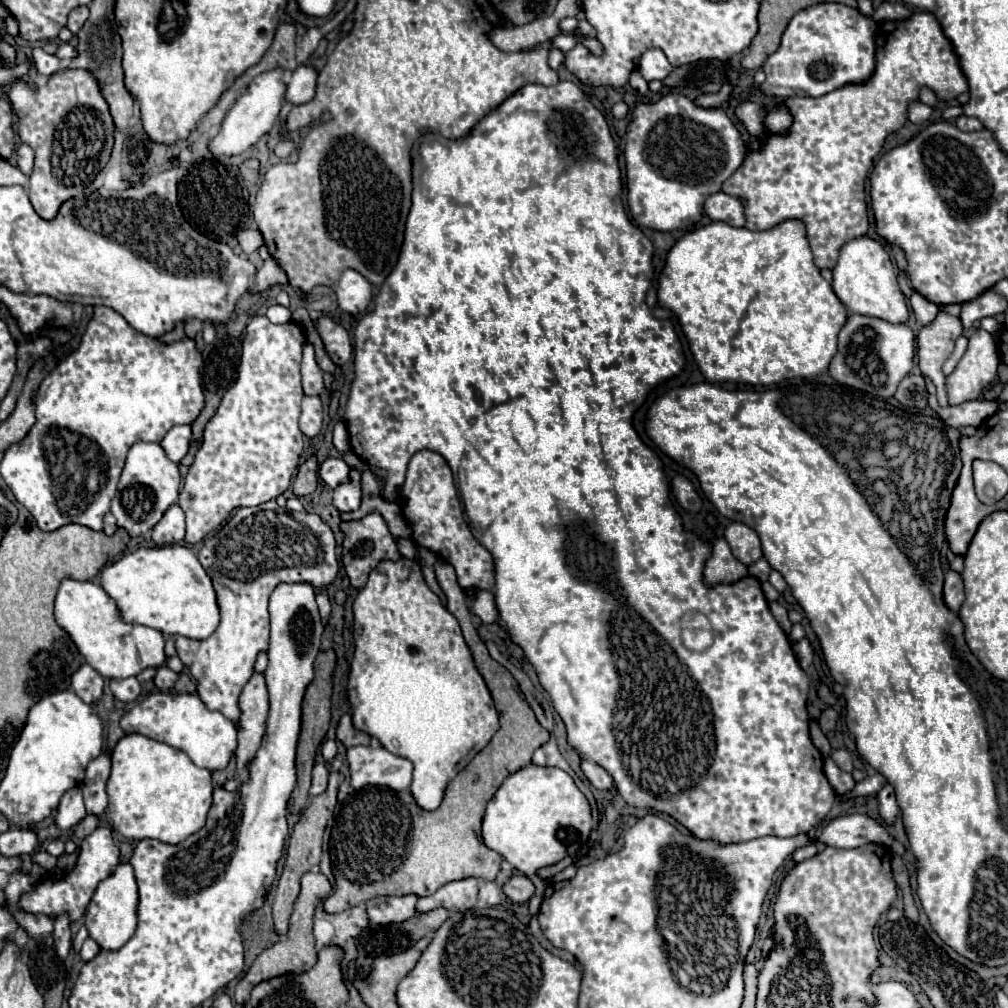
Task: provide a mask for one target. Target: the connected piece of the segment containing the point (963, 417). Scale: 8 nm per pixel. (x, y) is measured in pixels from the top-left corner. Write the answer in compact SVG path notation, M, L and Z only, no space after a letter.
M930 394L928 396L928 406L934 408L934 412L948 424L954 428L962 428L962 426L980 426L986 418L990 418L992 414L998 412L1002 402L998 400L984 400L984 398L976 398L974 402L962 402L958 408L940 408L936 402L936 396Z

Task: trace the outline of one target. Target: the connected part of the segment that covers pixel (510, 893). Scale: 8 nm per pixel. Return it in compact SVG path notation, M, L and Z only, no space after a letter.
M514 874L506 884L504 884L504 894L512 900L512 902L528 902L534 896L534 884L522 876L522 874Z

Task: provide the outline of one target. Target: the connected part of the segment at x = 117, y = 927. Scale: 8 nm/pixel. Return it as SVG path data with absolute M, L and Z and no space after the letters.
M120 864L116 868L116 872L108 878L108 880L102 880L88 904L88 910L86 910L86 928L88 928L88 936L100 946L100 950L118 950L122 948L130 936L134 934L136 926L138 926L138 886L136 886L136 878L134 878L134 870L130 864Z

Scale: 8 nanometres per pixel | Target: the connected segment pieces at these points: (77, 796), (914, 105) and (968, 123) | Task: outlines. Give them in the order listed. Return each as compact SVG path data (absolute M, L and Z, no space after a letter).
M76 786L76 788L70 788L60 804L58 804L58 812L56 812L56 826L60 830L70 830L74 828L82 818L86 816L86 808L84 808L84 802L82 802L82 790Z
M914 100L908 104L908 120L914 122L914 124L922 124L930 118L932 114L932 108L920 100Z
M960 116L960 130L964 132L978 132L982 130L982 122L978 118L972 118L972 116Z

